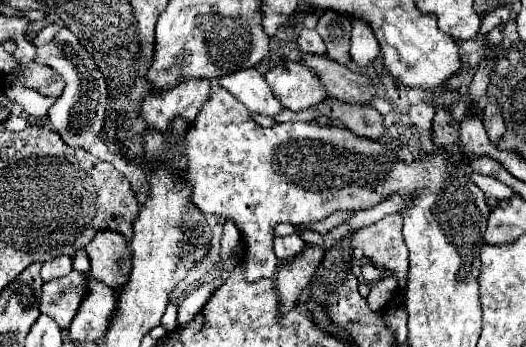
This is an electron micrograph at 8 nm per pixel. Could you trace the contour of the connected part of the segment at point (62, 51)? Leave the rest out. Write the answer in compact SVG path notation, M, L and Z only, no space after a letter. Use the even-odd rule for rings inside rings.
M63 28L57 34L57 38L53 38L53 42L37 48L35 62L57 70L65 80L63 94L55 100L55 104L47 112L47 118L49 118L53 130L61 136L61 140L67 146L73 146L73 148L93 146L105 124L109 96L107 96L105 80L103 80L99 68L95 66L95 62L89 58L89 52L85 52L85 48L77 42L77 38L71 30Z

